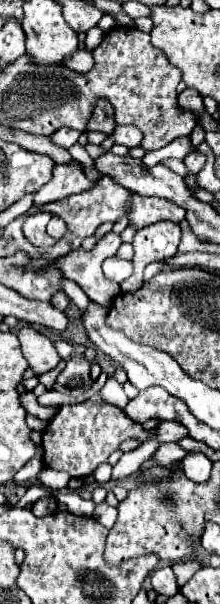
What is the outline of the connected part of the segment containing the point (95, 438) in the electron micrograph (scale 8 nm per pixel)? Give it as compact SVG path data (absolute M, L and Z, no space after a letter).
M92 394L86 402L76 406L60 406L58 414L48 422L42 432L44 448L44 466L60 472L94 472L98 464L106 462L108 456L118 450L126 438L138 438L140 442L148 440L154 430L146 432L140 424L132 422L124 410L114 404L102 402L98 394Z

